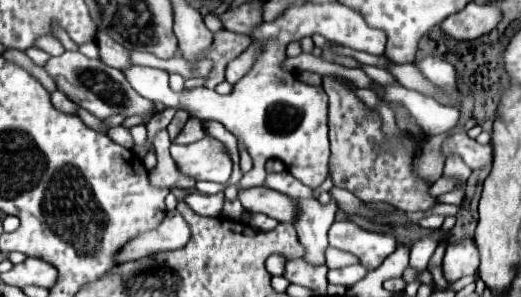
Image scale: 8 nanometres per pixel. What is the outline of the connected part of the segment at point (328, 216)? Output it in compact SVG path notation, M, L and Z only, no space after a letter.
M298 199L300 213L296 219L296 231L298 239L306 249L304 259L310 265L324 265L326 257L324 251L328 247L328 229L334 223L334 215L338 211L338 205L334 199L330 199L327 205L322 205L317 199Z

